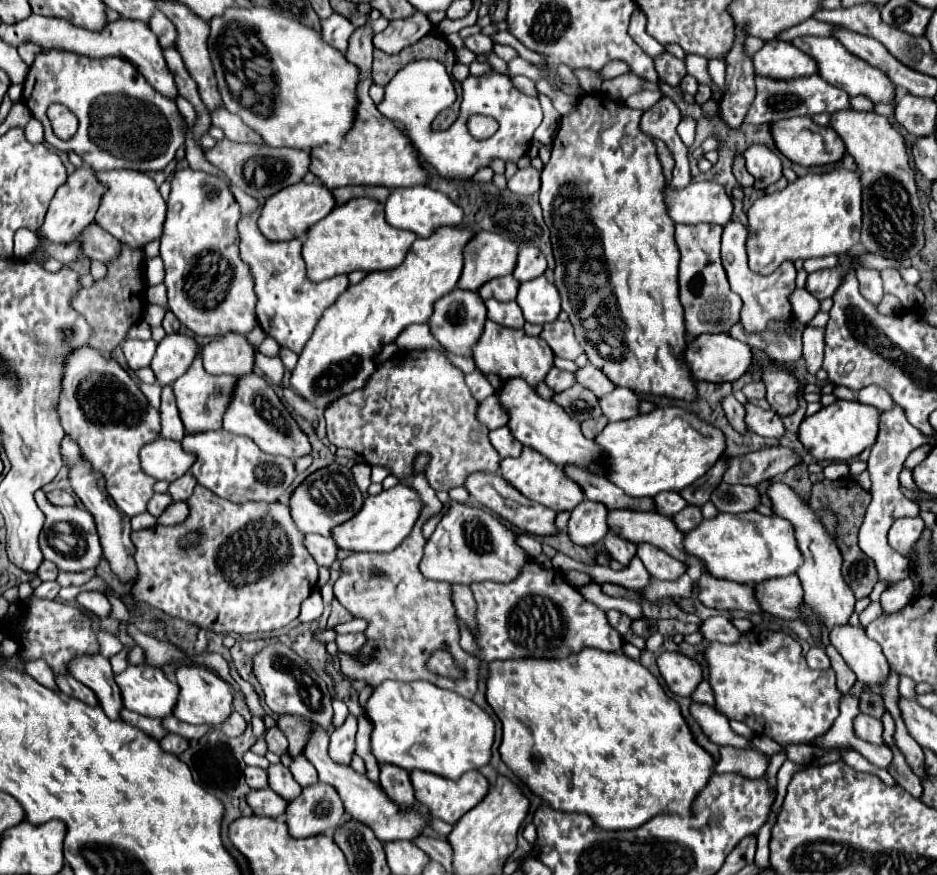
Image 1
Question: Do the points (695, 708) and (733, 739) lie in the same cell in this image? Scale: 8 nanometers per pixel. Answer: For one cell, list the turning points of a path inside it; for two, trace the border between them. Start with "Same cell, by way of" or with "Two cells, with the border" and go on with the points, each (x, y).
Same cell, by way of (714, 724)

